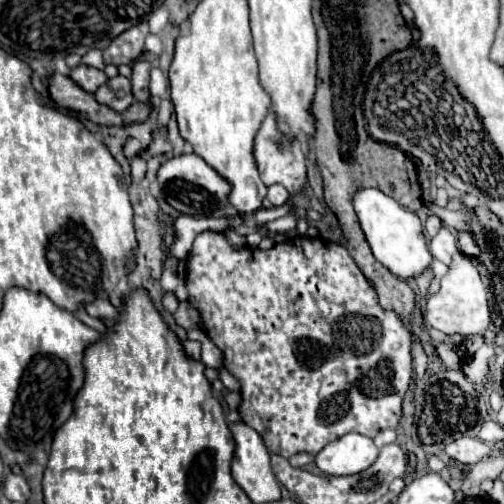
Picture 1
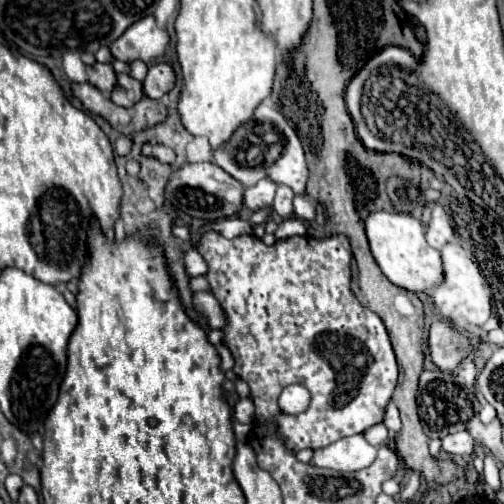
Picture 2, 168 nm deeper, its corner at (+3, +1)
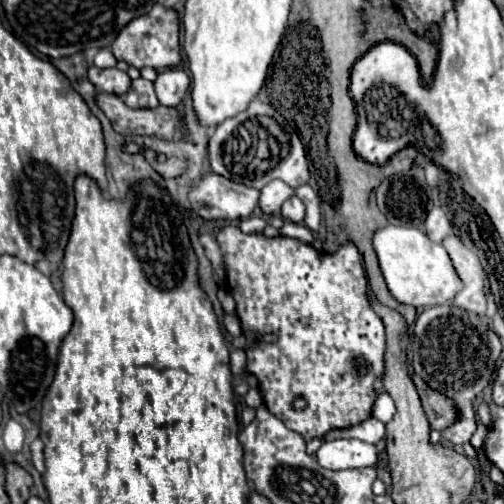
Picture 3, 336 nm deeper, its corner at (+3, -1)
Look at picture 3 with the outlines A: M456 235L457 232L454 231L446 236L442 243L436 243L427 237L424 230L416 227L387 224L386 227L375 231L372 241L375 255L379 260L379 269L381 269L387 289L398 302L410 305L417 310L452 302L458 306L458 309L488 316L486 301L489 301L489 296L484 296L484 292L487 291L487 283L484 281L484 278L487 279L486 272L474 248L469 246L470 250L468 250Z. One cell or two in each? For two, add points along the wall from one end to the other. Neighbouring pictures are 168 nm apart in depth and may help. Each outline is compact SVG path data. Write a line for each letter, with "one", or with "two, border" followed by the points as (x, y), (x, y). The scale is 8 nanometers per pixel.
A: two, border (442, 243), (441, 245), (449, 256), (453, 268), (462, 283), (461, 288), (452, 301)

